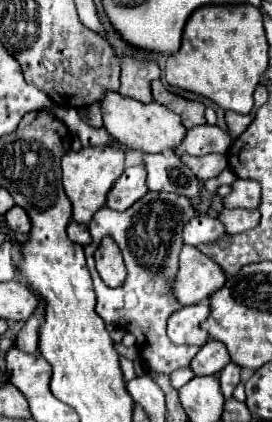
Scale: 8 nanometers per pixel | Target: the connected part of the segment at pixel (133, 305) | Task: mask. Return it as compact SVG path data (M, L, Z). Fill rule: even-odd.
M148 192L142 200L138 200L138 204L132 204L126 212L102 208L94 214L94 218L88 224L92 244L84 246L84 252L86 266L94 282L96 312L106 324L116 324L122 330L132 332L136 336L136 348L150 374L168 376L176 368L188 366L200 350L198 346L176 346L166 336L168 316L182 308L182 304L178 304L178 300L170 296L170 280L174 280L178 272L178 256L184 246L182 228L184 224L188 224L188 220L192 220L192 216L198 216L198 212L188 198L168 192ZM104 236L116 240L128 270L126 282L120 288L106 286L94 268L94 252Z

